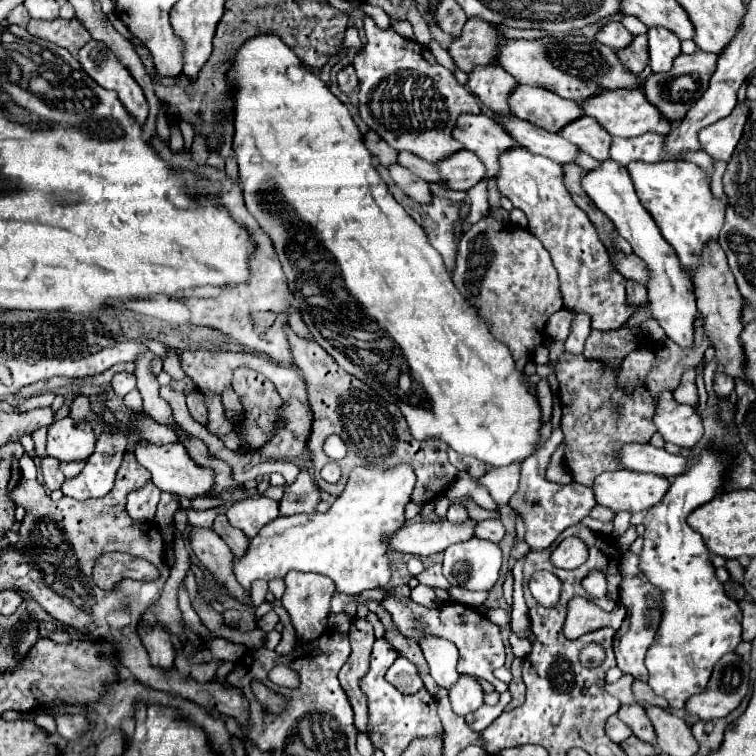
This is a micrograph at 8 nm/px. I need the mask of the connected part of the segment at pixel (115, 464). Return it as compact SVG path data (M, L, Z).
M127 429L103 431L97 439L93 455L87 459L83 471L63 483L61 491L73 499L103 497L113 487L115 473L123 461L127 445Z

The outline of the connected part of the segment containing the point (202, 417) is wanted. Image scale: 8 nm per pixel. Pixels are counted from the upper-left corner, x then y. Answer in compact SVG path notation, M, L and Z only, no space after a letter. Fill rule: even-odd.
M191 389L185 397L187 397L189 413L191 413L193 417L197 417L197 421L205 426L207 423L207 407L205 407L205 399L203 399L203 395L201 395L197 389Z

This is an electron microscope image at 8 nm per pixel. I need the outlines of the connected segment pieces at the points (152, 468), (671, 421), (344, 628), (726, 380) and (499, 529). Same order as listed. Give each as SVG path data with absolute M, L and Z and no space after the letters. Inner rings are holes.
M139 441L135 445L135 457L137 461L151 473L151 481L161 489L169 493L183 495L187 499L195 495L207 495L213 487L213 473L211 469L203 469L193 463L193 459L187 455L185 447L181 443L167 443L167 445L155 445L147 441Z
M667 391L657 399L655 425L667 443L691 449L703 437L703 423L697 411L689 405L679 405Z
M329 613L329 627L339 629L339 633L347 633L351 625L351 617L347 613Z
M717 373L715 375L715 393L719 397L729 397L731 391L733 391L733 379L725 373Z
M491 519L491 521L479 521L475 525L475 533L473 535L479 537L479 539L487 539L487 541L499 543L503 539L503 535L505 535L505 529L503 529L501 521L495 521L495 519Z

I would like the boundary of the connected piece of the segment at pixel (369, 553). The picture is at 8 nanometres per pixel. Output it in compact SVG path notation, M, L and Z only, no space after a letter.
M397 465L387 471L355 467L343 495L337 497L327 513L277 517L251 537L247 553L233 557L235 579L249 591L253 581L285 579L285 575L295 569L327 575L335 581L337 591L351 595L385 587L391 571L383 537L405 523L403 509L409 503L413 487L415 473L409 465Z

